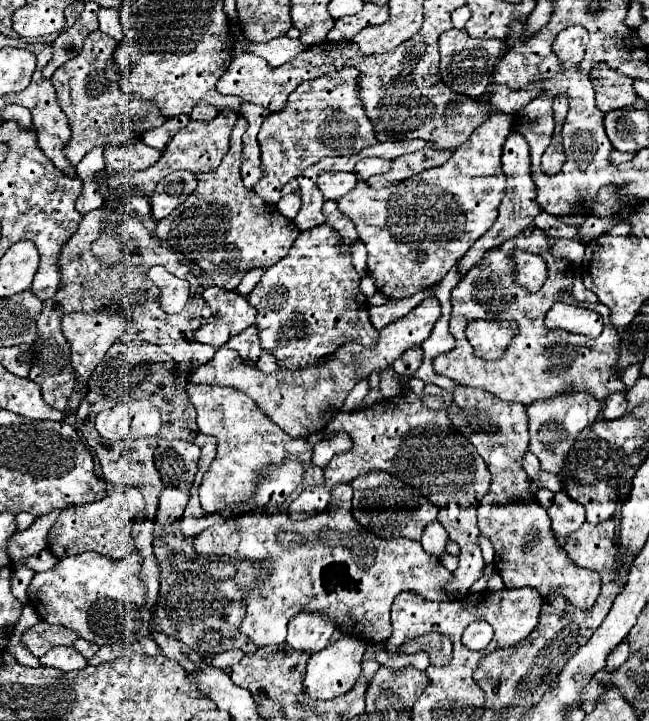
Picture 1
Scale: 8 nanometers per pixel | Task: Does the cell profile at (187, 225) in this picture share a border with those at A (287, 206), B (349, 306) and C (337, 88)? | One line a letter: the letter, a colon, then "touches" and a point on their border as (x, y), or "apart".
A: touches (283, 215)
B: touches (287, 252)
C: touches (263, 199)

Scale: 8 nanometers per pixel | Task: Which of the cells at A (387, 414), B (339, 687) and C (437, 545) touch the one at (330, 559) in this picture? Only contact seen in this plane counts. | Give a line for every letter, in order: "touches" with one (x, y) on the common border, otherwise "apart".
A: touches (320, 511)
B: touches (356, 637)
C: touches (427, 551)

